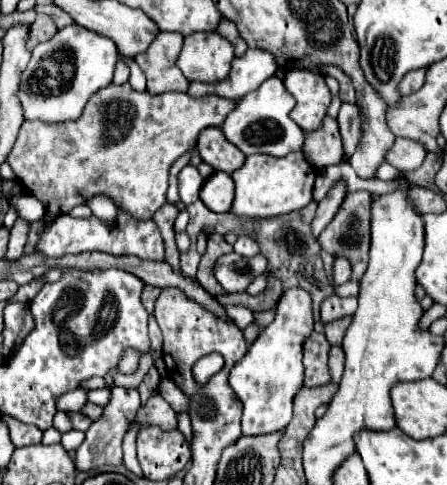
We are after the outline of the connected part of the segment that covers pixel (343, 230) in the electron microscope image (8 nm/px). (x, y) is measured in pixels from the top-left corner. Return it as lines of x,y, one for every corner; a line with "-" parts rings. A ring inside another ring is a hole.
357,191
357,193
347,193
339,213
333,217
333,223
325,229
327,235
319,235
319,245
321,249
325,249
327,253
331,255
339,255
339,257
347,257
353,265
353,275
351,275
351,281
347,281
345,285
339,285
335,289
335,293
339,297
357,297
359,293
359,281
367,269
367,259
369,259
369,203
371,203
371,193
367,191
-
367,205
367,209
365,209

